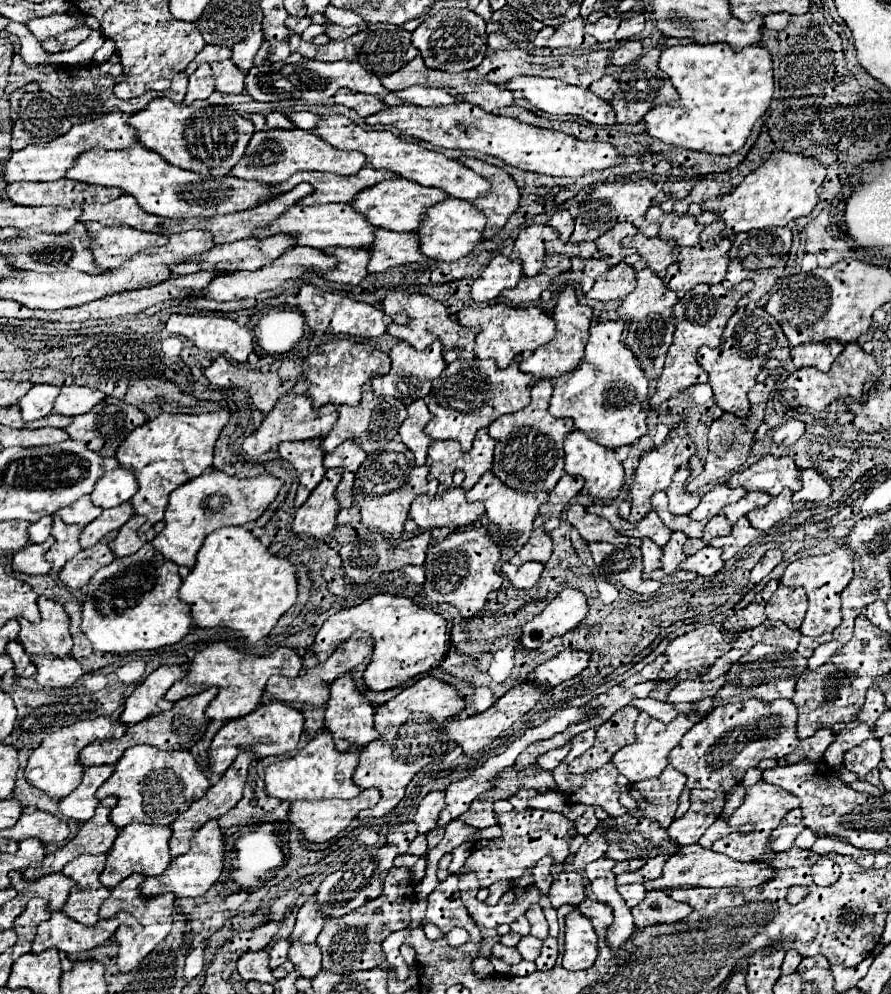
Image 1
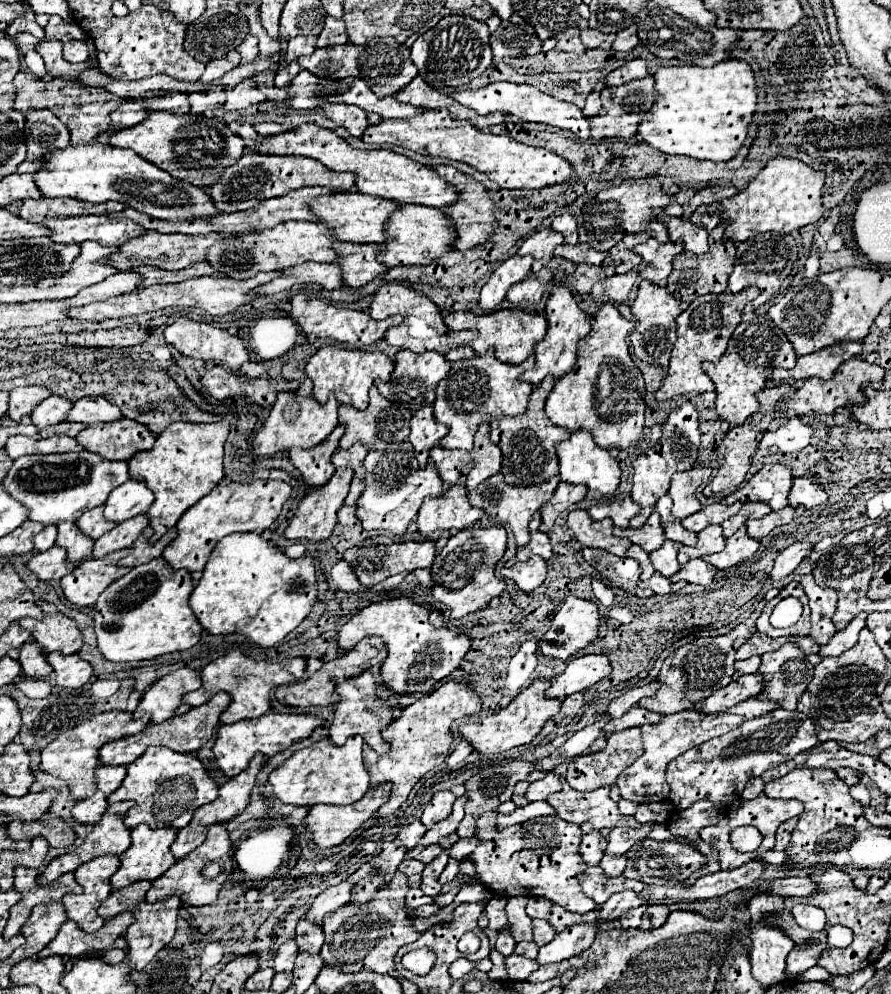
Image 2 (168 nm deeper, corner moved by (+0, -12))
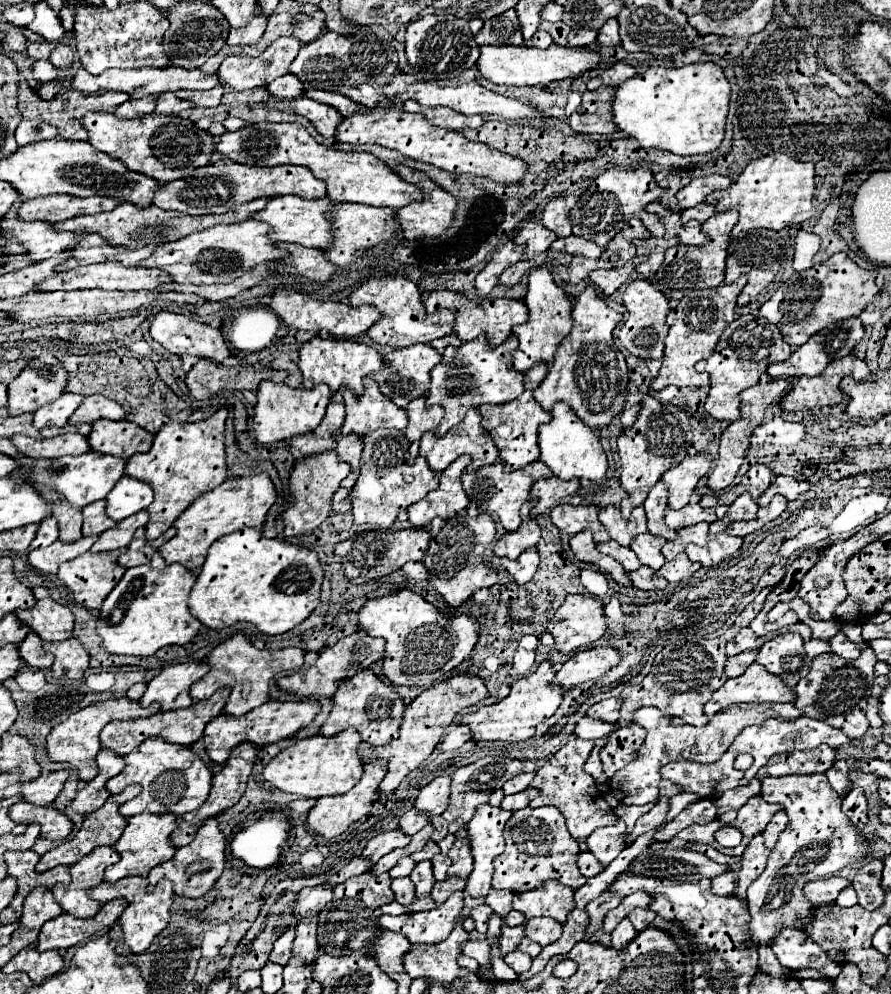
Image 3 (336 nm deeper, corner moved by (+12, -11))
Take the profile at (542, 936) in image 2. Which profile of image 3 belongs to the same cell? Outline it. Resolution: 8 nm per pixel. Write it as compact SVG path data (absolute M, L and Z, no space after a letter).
M547 917L529 919L525 925L525 937L539 943L541 947L547 947L561 937L561 923L557 923L555 919L547 919Z

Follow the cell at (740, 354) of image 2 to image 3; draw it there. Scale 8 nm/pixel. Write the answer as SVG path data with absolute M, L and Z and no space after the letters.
M741 315L729 323L727 331L721 335L715 353L695 365L697 371L705 371L711 377L711 391L705 401L705 411L717 421L739 419L739 393L747 387L757 385L761 373L767 371L769 363L785 361L791 355L791 347L783 341L777 325L769 323L759 315Z

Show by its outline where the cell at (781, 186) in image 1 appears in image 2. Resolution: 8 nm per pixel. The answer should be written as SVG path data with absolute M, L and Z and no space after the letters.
M777 156L765 164L765 168L749 182L749 186L737 192L733 198L721 202L721 220L727 222L727 238L735 242L745 242L759 232L785 232L803 228L817 222L823 216L821 188L825 182L825 172L813 170L801 160Z

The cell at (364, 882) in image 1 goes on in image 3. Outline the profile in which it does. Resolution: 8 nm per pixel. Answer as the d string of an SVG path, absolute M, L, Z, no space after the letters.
M399 829L389 831L389 833L381 833L381 835L373 837L373 839L365 845L361 859L369 861L369 865L373 867L385 853L389 853L389 851L393 851L393 849L397 849L397 847L405 847L409 841L411 841L411 837L405 835L405 833L401 833Z

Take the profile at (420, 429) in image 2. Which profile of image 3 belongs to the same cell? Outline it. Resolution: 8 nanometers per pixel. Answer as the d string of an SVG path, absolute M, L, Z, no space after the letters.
M417 397L407 405L405 411L407 411L407 417L409 417L409 425L405 429L405 435L411 443L409 451L411 451L413 457L417 457L421 435L427 433L427 431L435 431L435 427L443 419L443 409L441 407L427 407L425 397Z

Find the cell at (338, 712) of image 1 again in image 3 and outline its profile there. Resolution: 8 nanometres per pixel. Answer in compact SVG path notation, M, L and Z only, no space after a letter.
M365 669L339 683L337 693L333 697L333 711L329 713L329 719L325 721L325 725L321 727L321 735L333 737L339 731L355 727L363 737L363 741L379 747L397 737L397 727L401 723L403 709L405 709L403 699L395 691L395 687L383 683L371 669Z

